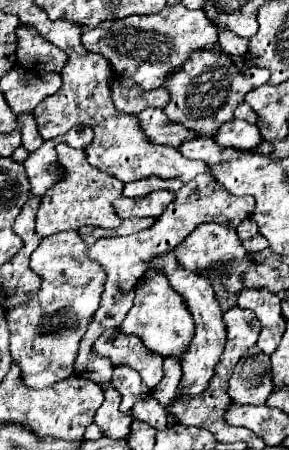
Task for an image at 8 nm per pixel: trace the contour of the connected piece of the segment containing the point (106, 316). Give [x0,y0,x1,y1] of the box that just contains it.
[74,174,254,386]

